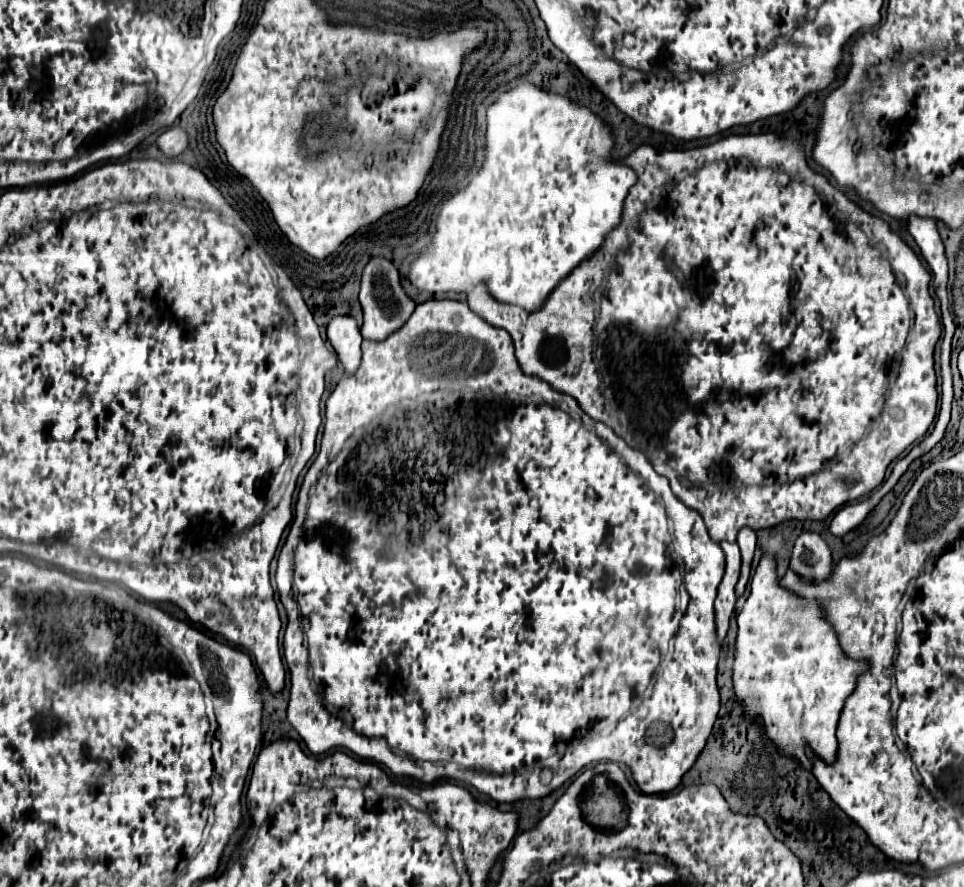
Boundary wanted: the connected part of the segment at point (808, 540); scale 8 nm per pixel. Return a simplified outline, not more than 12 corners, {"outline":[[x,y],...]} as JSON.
{"outline":[[815,532],[795,542],[789,568],[803,580],[827,580],[833,562]]}

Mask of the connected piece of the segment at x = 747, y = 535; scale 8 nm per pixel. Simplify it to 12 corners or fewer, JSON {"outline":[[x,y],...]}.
{"outline":[[743,528],[737,536],[741,550],[741,576],[737,596],[749,582],[751,560],[757,546],[753,530]]}

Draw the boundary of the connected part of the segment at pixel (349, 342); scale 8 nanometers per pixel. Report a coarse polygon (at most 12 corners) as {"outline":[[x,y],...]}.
{"outline":[[351,316],[333,318],[327,338],[351,376],[361,362],[361,334]]}

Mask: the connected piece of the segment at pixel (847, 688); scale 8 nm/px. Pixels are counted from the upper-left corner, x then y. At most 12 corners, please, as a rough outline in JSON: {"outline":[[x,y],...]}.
{"outline":[[761,558],[737,616],[747,720],[833,762],[867,662]]}

